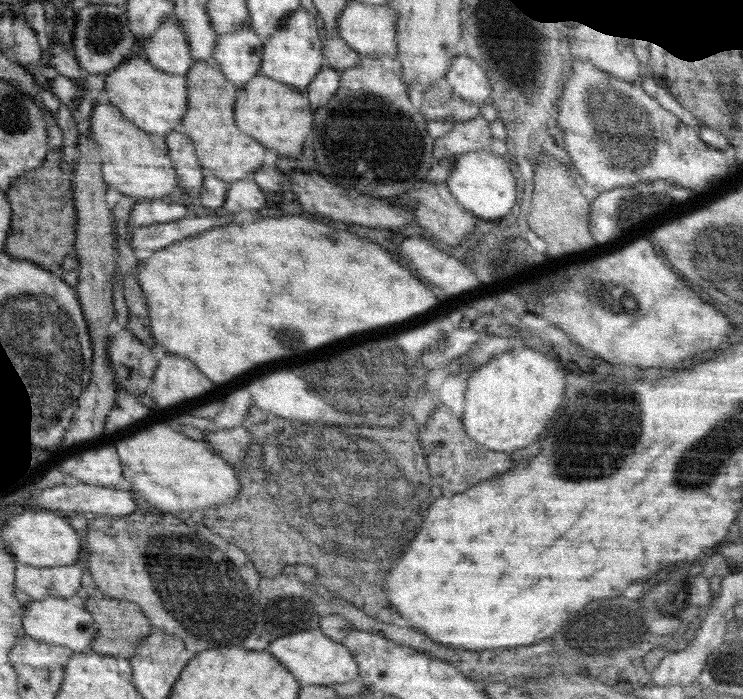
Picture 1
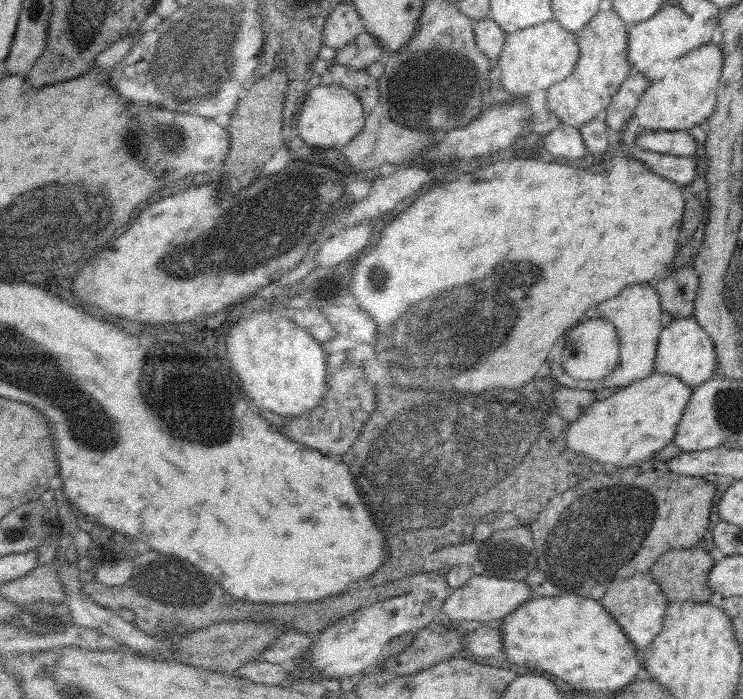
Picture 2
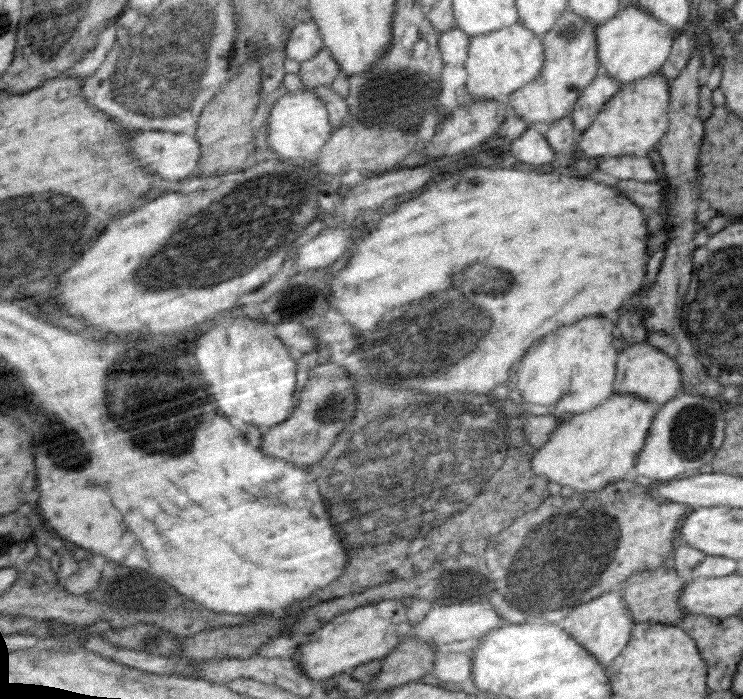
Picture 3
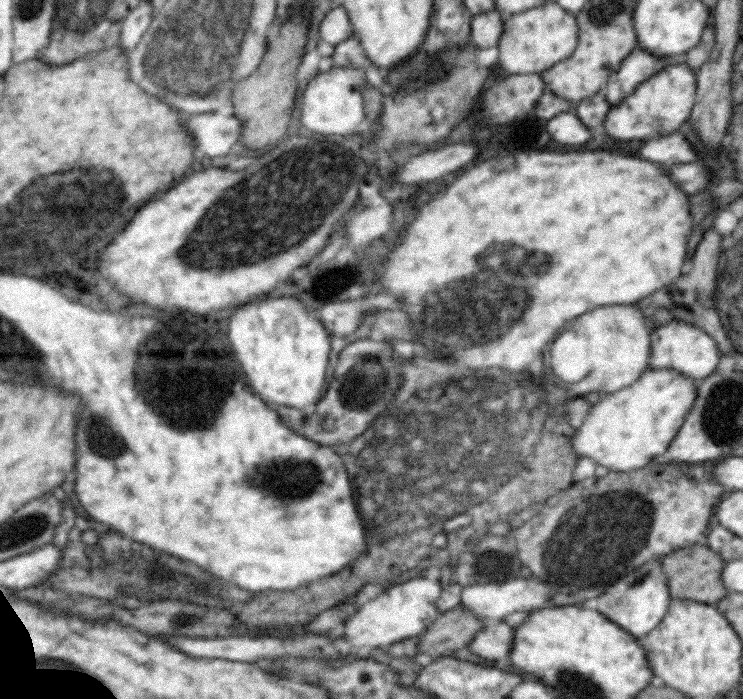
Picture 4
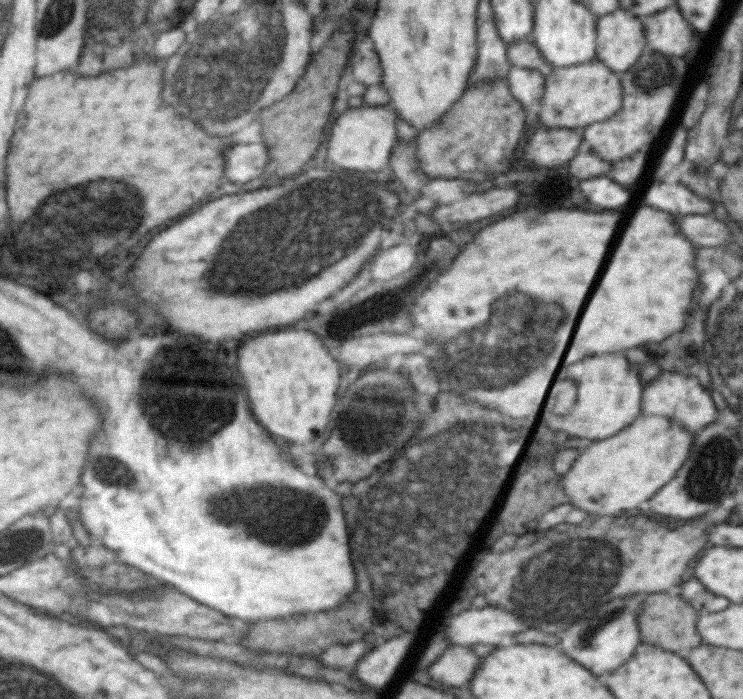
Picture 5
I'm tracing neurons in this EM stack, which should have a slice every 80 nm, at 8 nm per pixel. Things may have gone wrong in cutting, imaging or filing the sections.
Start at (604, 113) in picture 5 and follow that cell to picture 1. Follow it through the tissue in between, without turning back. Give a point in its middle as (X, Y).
(274, 115)

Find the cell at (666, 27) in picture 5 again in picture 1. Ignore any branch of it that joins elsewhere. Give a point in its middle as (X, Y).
(169, 50)

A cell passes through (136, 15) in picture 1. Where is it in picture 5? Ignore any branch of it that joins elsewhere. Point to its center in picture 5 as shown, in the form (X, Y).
(701, 0)

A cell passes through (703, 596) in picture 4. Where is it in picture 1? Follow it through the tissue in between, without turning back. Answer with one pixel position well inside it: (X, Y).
(120, 625)

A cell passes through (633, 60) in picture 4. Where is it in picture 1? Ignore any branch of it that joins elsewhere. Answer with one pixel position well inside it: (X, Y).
(188, 173)

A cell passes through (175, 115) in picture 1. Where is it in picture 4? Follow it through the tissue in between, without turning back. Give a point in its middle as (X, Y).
(669, 23)

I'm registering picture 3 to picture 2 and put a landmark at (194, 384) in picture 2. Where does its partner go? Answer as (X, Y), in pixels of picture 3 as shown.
(161, 399)

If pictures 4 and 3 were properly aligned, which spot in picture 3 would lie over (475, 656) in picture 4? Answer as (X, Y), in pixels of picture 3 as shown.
(444, 673)

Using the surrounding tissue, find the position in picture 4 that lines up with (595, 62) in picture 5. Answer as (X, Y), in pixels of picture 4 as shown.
(553, 0)

